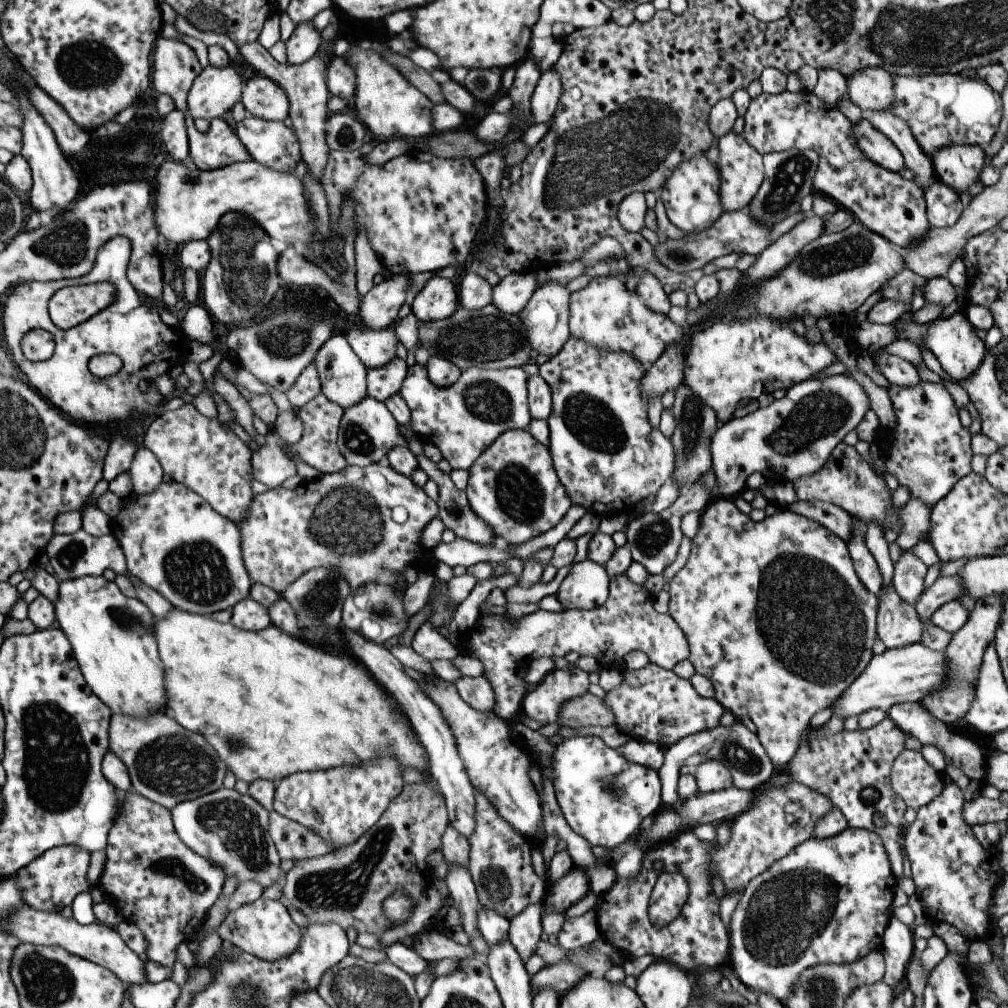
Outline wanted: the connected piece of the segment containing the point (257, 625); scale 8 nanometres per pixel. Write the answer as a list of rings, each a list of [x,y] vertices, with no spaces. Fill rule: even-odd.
[[[249,596],[236,602],[229,610],[229,622],[244,631],[258,631],[272,624],[267,609]]]

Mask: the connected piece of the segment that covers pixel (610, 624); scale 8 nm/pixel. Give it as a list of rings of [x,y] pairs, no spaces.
[[[617,575],[616,577],[609,579],[609,586],[608,586],[608,595],[605,599],[605,602],[597,608],[588,611],[582,611],[579,609],[567,609],[560,611],[559,613],[552,613],[548,611],[544,611],[541,609],[537,609],[535,612],[526,614],[522,617],[515,617],[513,620],[506,619],[503,615],[481,615],[478,614],[478,626],[475,622],[475,626],[468,630],[466,633],[459,635],[459,644],[455,646],[459,655],[463,654],[462,650],[465,652],[469,652],[471,656],[475,657],[483,667],[483,674],[481,677],[485,677],[485,680],[488,680],[489,686],[491,686],[493,694],[494,694],[494,701],[493,706],[491,707],[491,711],[493,711],[500,719],[503,719],[506,722],[513,723],[519,714],[521,713],[520,704],[522,703],[522,698],[531,690],[533,690],[533,684],[528,685],[525,683],[523,676],[525,676],[525,664],[531,660],[537,660],[537,658],[541,658],[541,656],[547,656],[547,658],[559,658],[565,656],[568,652],[576,652],[578,656],[591,656],[591,658],[595,658],[597,660],[597,654],[601,654],[601,662],[603,664],[610,664],[614,660],[619,660],[622,658],[624,654],[627,652],[631,652],[631,650],[640,650],[647,656],[648,662],[653,663],[665,670],[672,670],[673,666],[677,664],[677,662],[681,662],[684,658],[688,658],[688,644],[686,643],[684,634],[681,632],[680,626],[677,626],[677,623],[668,615],[668,613],[659,614],[653,608],[651,608],[651,602],[649,602],[649,592],[644,587],[644,585],[637,585],[633,583],[628,577],[623,575]]]

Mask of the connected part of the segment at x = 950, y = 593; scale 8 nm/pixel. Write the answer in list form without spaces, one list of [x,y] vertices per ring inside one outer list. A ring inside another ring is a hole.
[[[958,574],[937,577],[932,584],[920,594],[913,608],[922,623],[929,622],[929,617],[942,604],[955,601],[959,595],[965,595]]]

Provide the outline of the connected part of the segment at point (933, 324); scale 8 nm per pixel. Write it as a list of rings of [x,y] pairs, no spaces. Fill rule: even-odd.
[[[963,309],[946,317],[939,316],[928,323],[919,324],[914,321],[912,312],[903,313],[894,322],[896,339],[914,341],[918,347],[927,349],[939,361],[943,370],[952,378],[951,382],[962,384],[980,365],[986,348],[984,340],[975,335],[974,326],[966,319]]]

